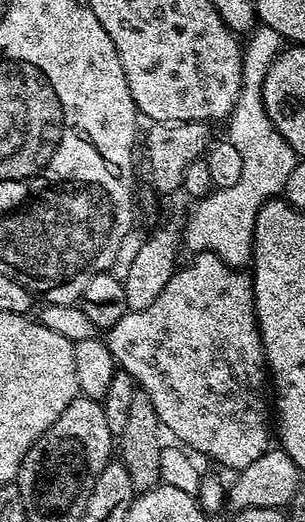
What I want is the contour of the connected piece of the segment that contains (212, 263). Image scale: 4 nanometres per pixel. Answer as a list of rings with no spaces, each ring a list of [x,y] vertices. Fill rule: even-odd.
[[[196,252],[190,257],[191,264],[176,267],[168,284],[161,294],[157,295],[157,300],[145,310],[130,309],[112,328],[106,329],[105,343],[107,349],[113,354],[116,365],[122,371],[129,373],[135,379],[136,385],[149,394],[149,402],[153,402],[153,410],[157,410],[157,418],[164,429],[167,428],[176,436],[180,445],[186,446],[192,453],[200,452],[203,456],[208,456],[211,460],[216,460],[219,464],[224,464],[227,468],[238,470],[251,463],[257,462],[261,454],[269,450],[267,444],[273,440],[273,424],[267,421],[267,408],[269,412],[269,369],[267,366],[267,356],[263,353],[263,339],[259,333],[259,320],[255,316],[255,285],[250,275],[246,276],[246,271],[232,268],[226,264],[217,254],[212,252]]]

